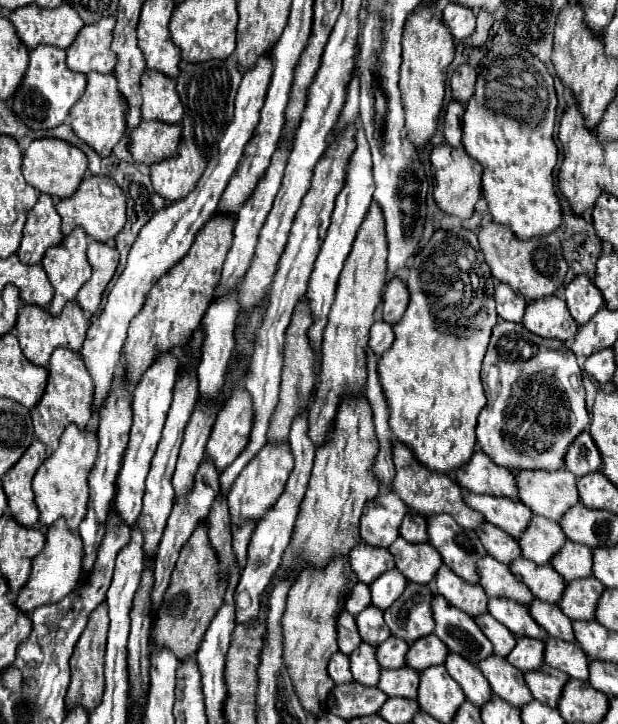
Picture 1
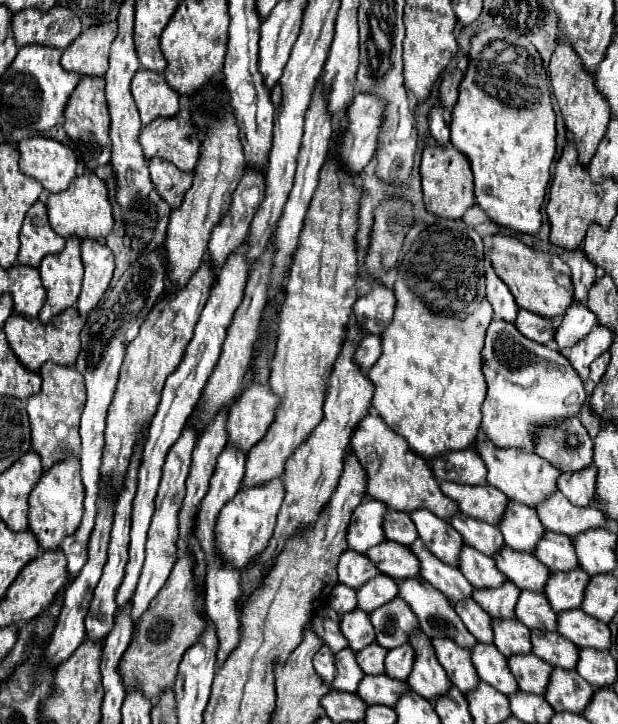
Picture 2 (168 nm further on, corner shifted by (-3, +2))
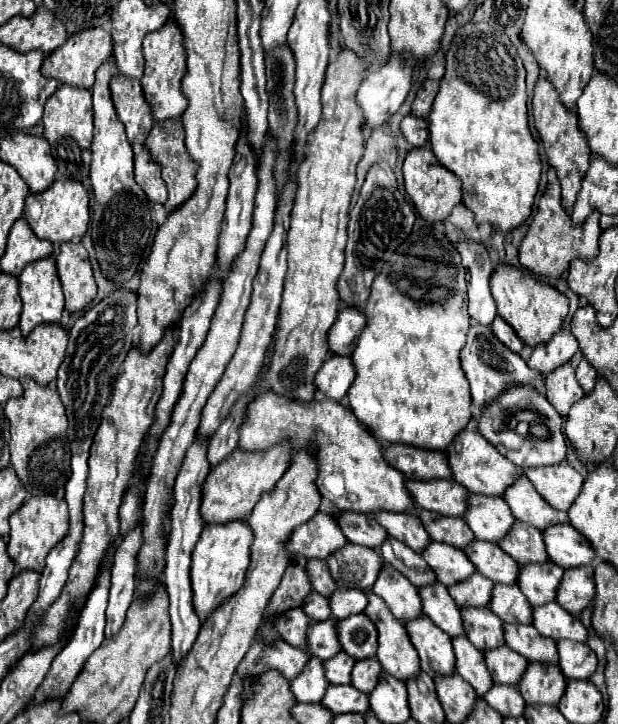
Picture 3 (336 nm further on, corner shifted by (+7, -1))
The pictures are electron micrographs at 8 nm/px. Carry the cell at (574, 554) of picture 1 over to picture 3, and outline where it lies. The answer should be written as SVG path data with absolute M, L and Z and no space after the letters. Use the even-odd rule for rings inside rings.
M520 520L512 526L512 532L508 532L508 538L504 538L498 546L510 556L514 556L518 564L548 562L548 552L544 548L544 534Z

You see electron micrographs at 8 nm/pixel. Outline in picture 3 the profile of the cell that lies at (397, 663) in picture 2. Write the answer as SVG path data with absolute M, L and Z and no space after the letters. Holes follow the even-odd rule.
M368 658L368 660L358 660L354 670L352 670L352 686L360 688L362 692L372 692L378 684L380 674L384 672L380 660Z

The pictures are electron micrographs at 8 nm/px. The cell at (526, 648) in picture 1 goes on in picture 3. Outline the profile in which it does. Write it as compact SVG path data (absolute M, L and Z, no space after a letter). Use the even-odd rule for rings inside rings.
M462 608L466 638L482 652L504 646L502 620L488 608Z

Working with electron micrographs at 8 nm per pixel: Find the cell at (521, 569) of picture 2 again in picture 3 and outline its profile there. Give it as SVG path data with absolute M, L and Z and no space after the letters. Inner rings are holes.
M474 540L472 546L464 548L466 556L472 560L472 564L476 566L476 570L490 578L496 584L518 584L518 576L520 576L520 564L502 552L502 548L498 544L488 544L482 540Z

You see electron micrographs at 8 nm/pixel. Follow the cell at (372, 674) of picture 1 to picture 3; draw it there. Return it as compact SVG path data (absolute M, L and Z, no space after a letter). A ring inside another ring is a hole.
M312 656L304 672L292 680L292 692L298 702L322 702L330 682L326 678L324 660Z

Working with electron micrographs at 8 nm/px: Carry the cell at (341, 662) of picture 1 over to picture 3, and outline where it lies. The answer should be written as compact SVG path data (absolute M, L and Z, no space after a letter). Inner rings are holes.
M258 634L236 672L242 680L246 680L246 678L252 678L256 674L262 674L264 668L266 670L276 668L288 680L294 680L304 670L308 660L310 660L310 654L306 650L292 648L284 640L280 640L280 644L274 644L272 648L264 648L260 644L260 634Z

